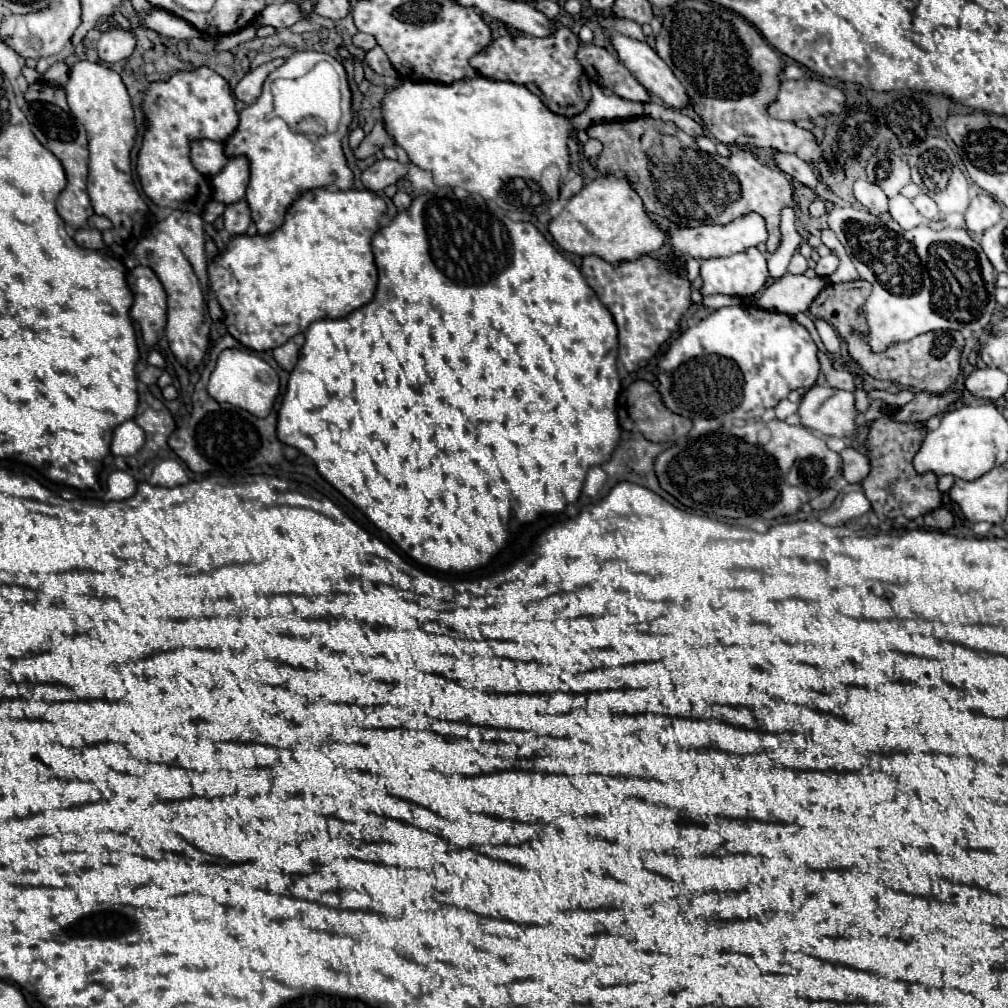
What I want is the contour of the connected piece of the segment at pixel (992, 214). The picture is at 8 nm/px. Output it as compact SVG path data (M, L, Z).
M978 194L972 198L966 210L966 226L970 232L984 232L1000 222L1000 206L988 194Z

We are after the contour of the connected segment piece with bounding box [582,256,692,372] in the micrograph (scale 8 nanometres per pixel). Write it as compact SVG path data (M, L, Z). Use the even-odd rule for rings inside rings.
M586 256L582 258L582 274L600 302L614 316L620 338L618 360L630 372L644 366L646 360L658 352L676 330L680 316L692 304L690 282L678 272L678 264L668 268L650 256L642 256L636 262L622 262L618 268L602 258Z

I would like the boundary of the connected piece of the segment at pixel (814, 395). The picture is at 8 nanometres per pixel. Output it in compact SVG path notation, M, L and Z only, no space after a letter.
M812 386L798 406L800 424L820 430L824 436L852 436L854 434L854 394L832 386Z

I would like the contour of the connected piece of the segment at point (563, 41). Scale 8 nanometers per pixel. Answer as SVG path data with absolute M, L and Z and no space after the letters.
M556 20L552 34L544 38L532 38L520 34L520 36L502 36L494 40L490 46L486 46L480 54L476 54L470 60L470 66L480 76L492 80L510 80L516 84L534 82L542 90L546 98L546 106L552 112L562 116L576 116L586 108L586 102L578 88L578 76L582 72L582 66L576 58L578 46L580 46L578 36Z

